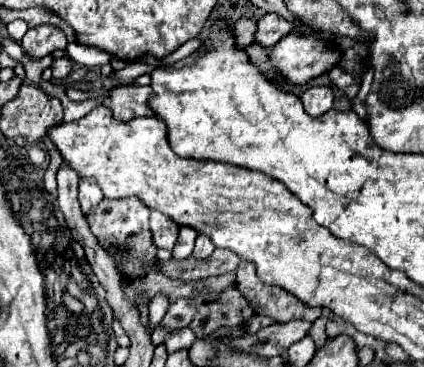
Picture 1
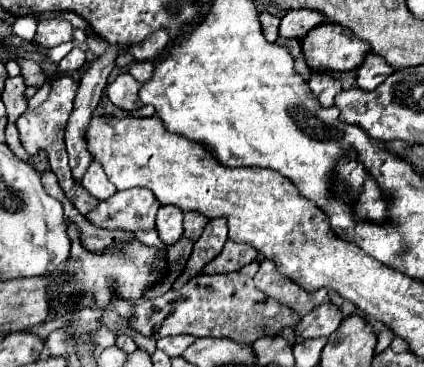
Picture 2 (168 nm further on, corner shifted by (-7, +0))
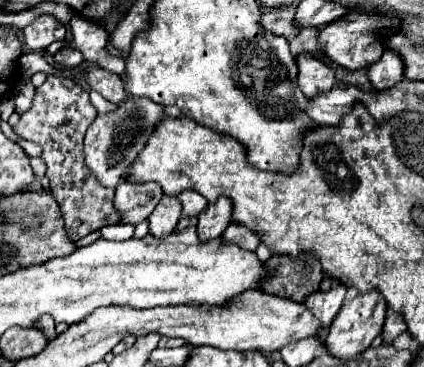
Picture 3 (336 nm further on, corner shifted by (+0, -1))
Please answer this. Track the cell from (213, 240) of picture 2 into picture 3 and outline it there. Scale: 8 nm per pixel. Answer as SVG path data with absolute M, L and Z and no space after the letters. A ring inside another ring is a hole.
M219 197L215 203L209 203L205 211L199 215L197 231L203 241L219 237L225 227L231 223L233 215L233 201L229 197Z

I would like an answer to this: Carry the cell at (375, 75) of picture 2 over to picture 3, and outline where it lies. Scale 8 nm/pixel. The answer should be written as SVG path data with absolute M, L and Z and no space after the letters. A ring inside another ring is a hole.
M385 51L383 57L369 67L369 81L375 89L389 89L395 83L403 81L405 67L401 67L401 59L393 55L393 51Z

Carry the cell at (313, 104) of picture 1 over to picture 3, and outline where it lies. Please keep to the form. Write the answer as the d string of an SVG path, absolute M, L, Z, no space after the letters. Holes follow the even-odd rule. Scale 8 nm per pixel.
M309 53L297 55L297 67L299 67L297 83L305 97L313 97L319 91L329 91L337 81L335 71L329 65L321 63L319 59L313 59Z

